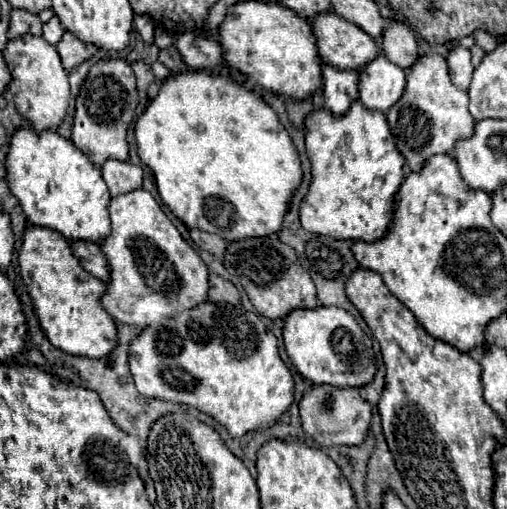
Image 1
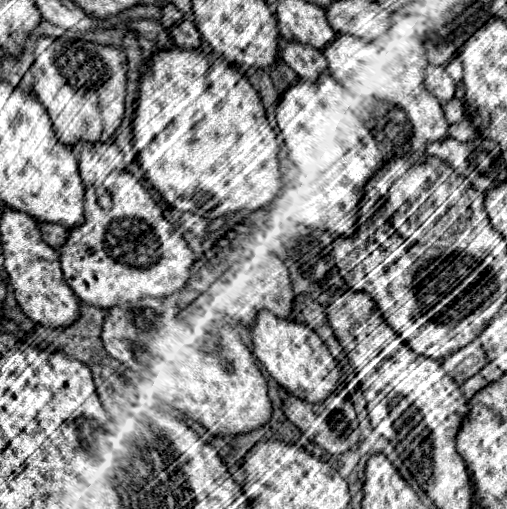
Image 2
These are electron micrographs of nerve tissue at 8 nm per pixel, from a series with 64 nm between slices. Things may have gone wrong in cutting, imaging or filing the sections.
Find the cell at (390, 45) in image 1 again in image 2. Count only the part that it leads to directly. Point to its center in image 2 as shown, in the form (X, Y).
(358, 17)

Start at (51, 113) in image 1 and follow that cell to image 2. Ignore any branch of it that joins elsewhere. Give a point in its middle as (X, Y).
(11, 17)

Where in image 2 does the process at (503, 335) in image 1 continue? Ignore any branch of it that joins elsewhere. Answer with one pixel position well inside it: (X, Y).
(465, 363)

